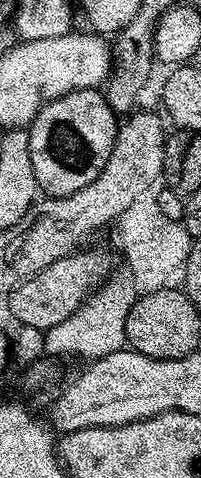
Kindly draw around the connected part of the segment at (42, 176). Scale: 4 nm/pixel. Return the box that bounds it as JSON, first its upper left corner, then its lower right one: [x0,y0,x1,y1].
[27,89,118,197]

